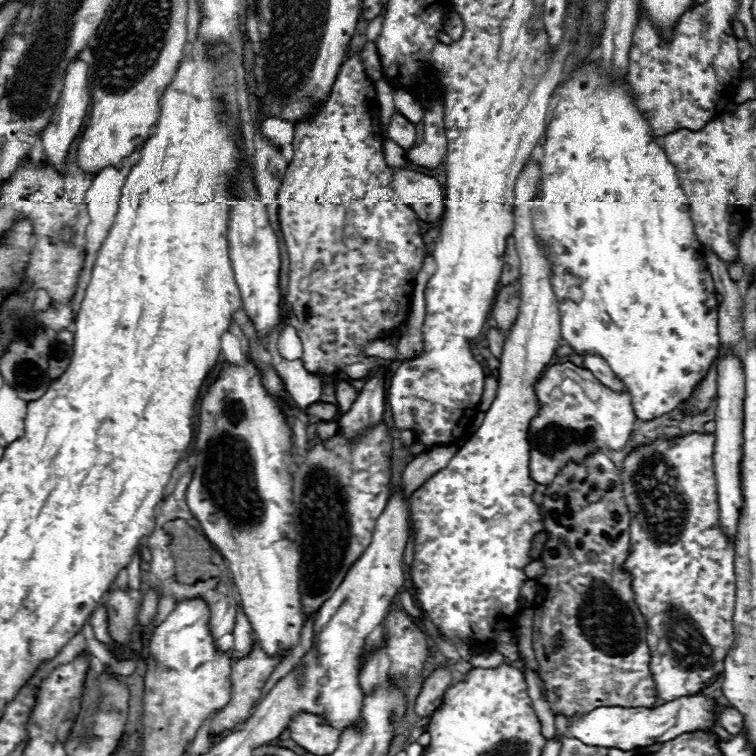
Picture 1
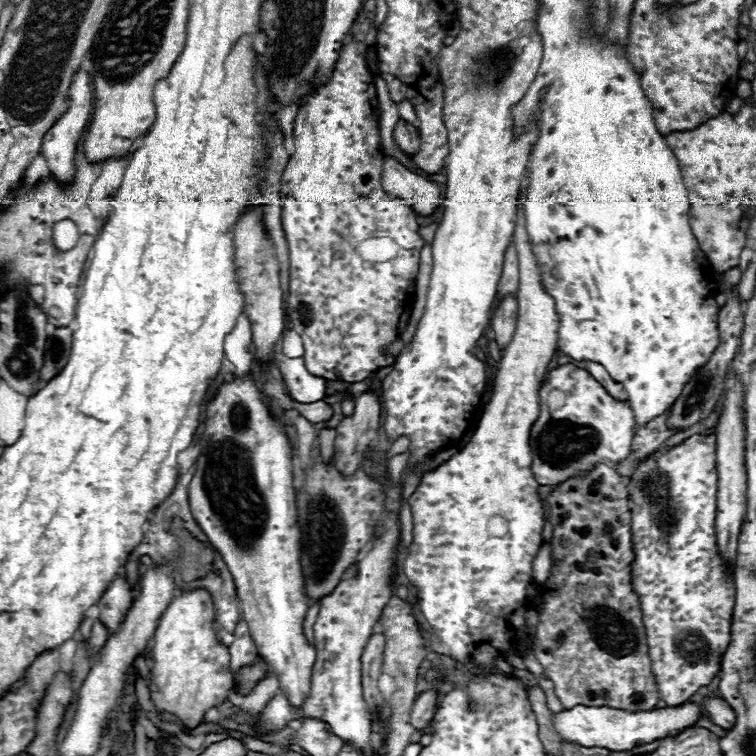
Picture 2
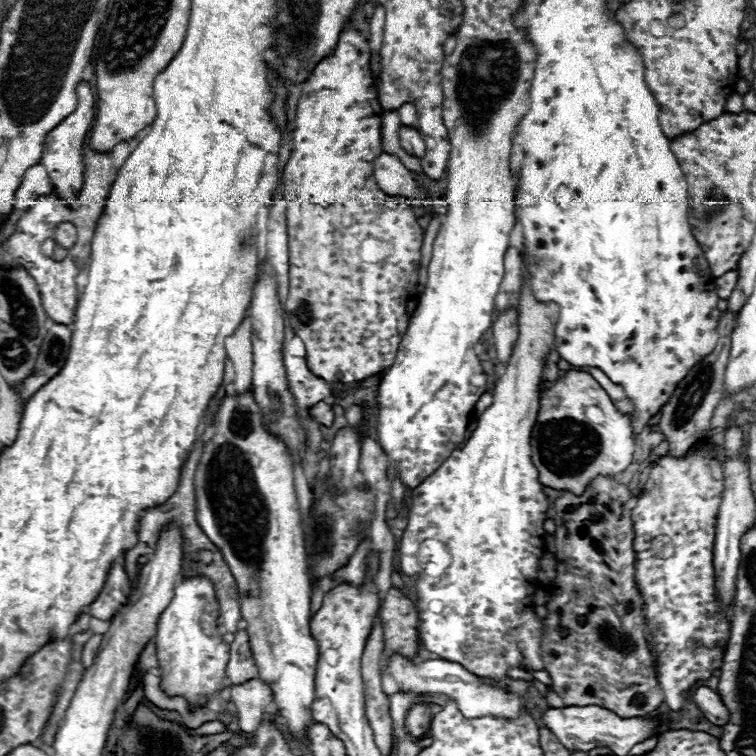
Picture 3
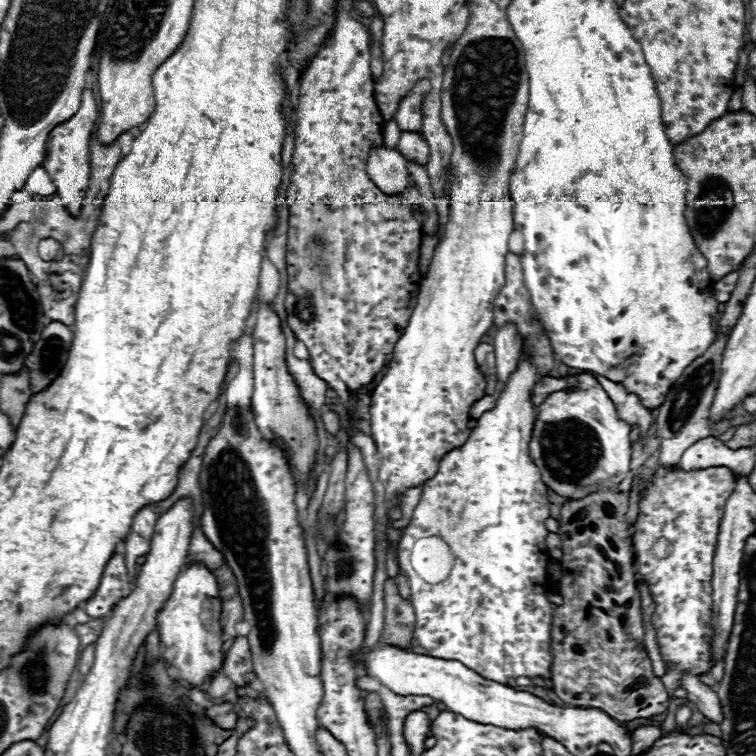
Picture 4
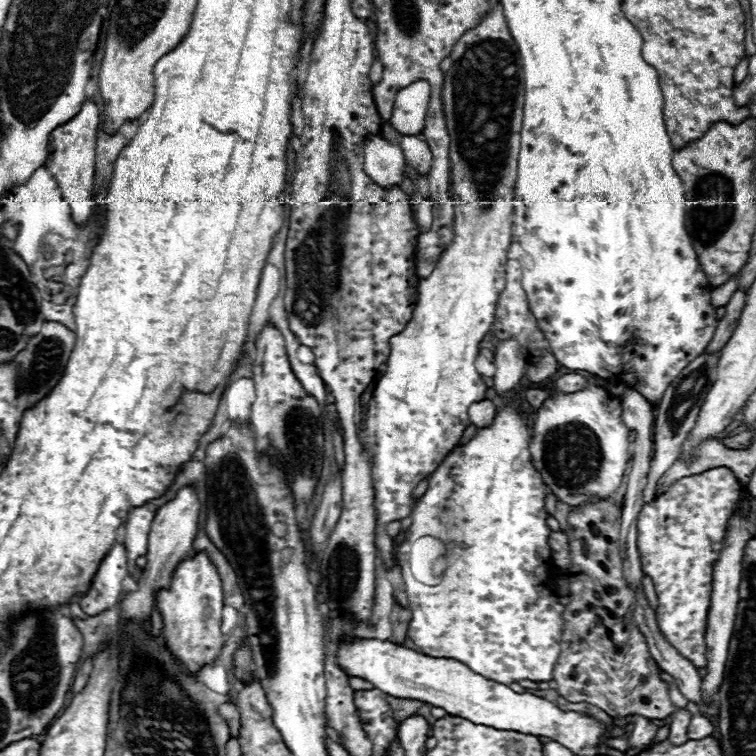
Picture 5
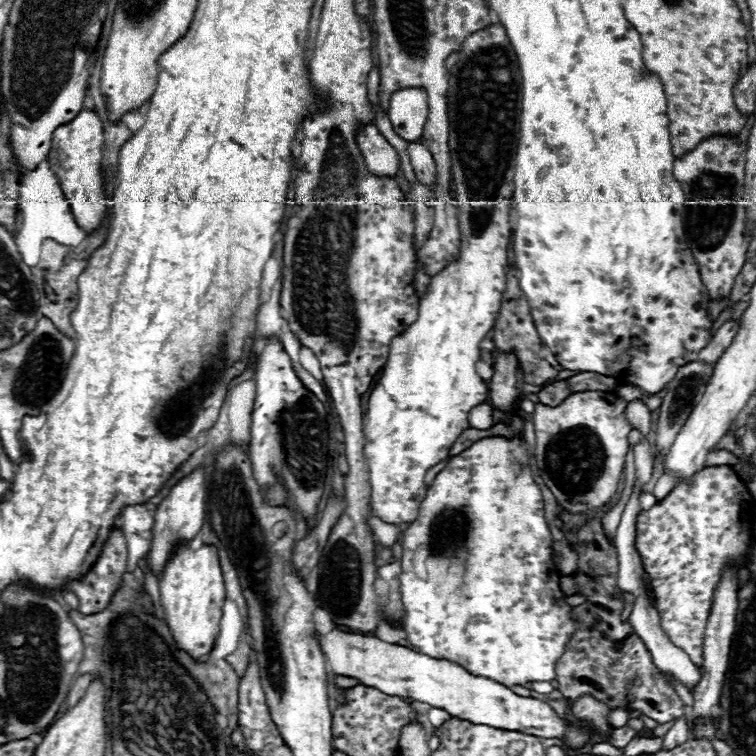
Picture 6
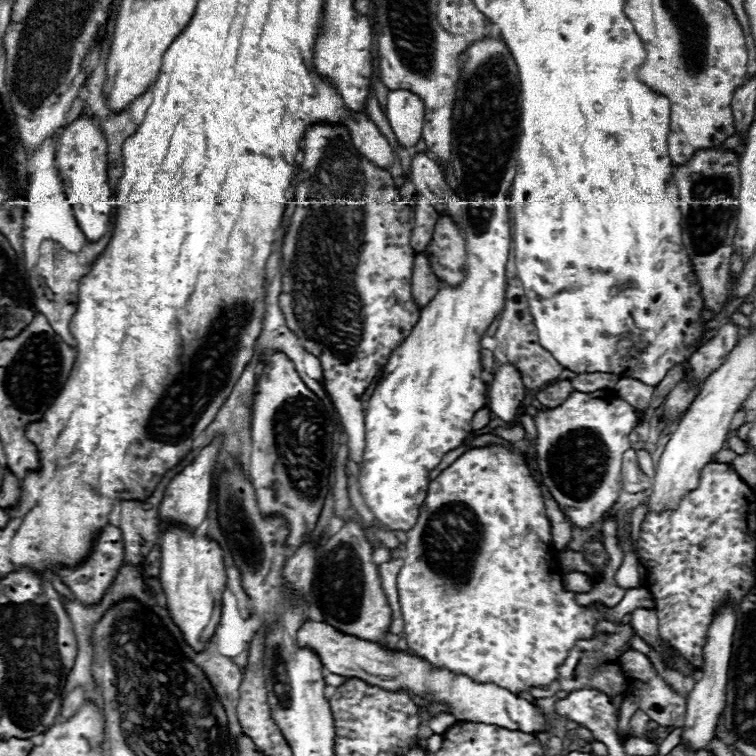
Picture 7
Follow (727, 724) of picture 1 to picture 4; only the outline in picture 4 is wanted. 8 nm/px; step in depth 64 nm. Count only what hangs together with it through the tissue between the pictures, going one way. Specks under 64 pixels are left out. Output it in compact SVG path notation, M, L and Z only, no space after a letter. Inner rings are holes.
M682 676L682 688L688 692L688 700L696 704L696 708L710 720L710 722L716 722L720 724L724 720L724 714L722 714L722 706L720 706L720 700L716 696L716 692L702 684L696 676Z

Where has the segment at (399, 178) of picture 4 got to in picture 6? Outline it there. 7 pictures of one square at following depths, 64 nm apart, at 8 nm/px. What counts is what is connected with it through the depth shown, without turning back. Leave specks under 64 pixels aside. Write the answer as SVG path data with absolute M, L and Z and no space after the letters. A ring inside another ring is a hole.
M364 126L364 132L356 134L358 148L368 162L368 170L376 176L394 178L400 172L400 156L392 144L376 130L376 126Z

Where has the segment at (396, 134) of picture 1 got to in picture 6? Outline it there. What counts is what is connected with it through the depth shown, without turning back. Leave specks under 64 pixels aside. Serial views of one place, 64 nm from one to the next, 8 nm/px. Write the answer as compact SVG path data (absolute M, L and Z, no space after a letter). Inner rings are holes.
M408 142L406 152L410 156L416 178L426 186L428 192L432 192L432 182L436 178L436 164L430 150L422 142Z

